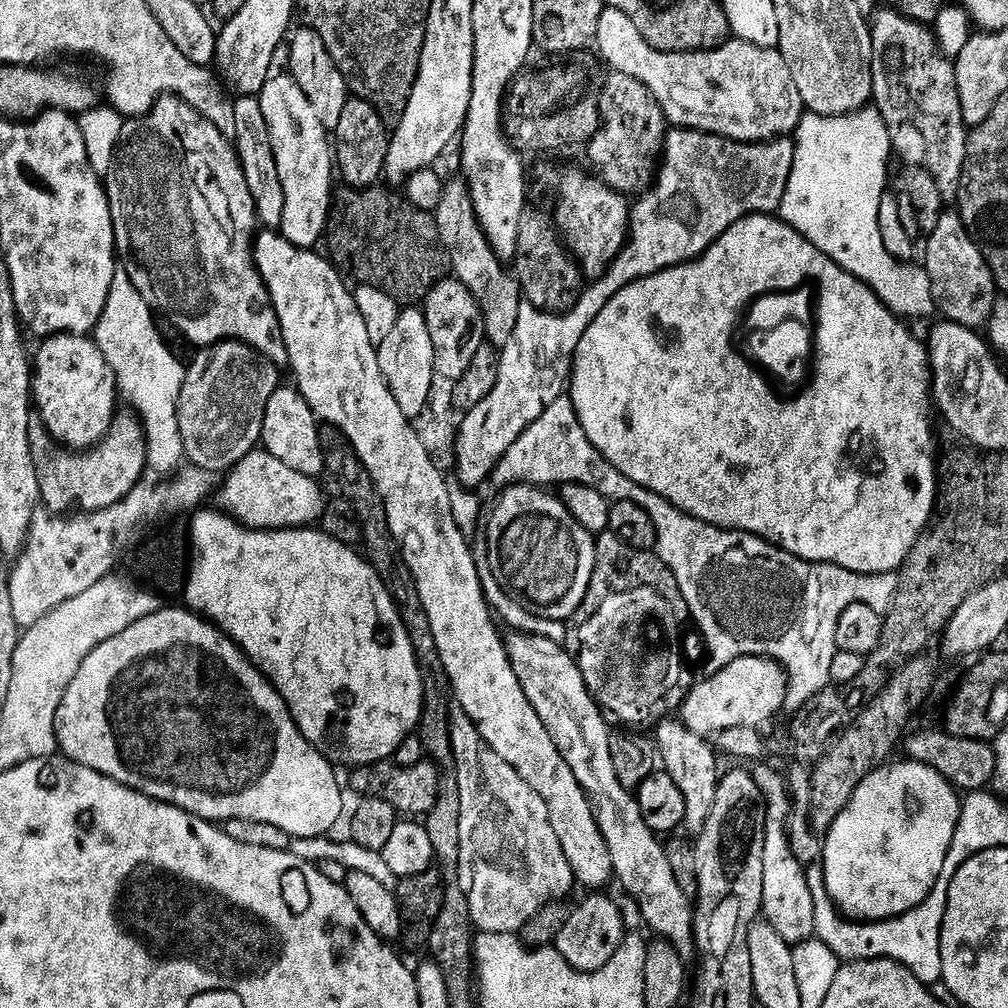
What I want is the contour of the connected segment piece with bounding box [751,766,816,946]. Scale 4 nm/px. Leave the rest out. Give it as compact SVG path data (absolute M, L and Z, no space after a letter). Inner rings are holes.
M756 766L751 769L752 777L758 782L758 786L764 794L764 801L768 803L768 821L766 822L766 842L764 843L764 906L762 909L763 915L766 917L767 923L772 924L780 934L782 934L784 940L789 944L795 946L800 943L801 940L813 939L816 931L816 923L814 922L814 898L812 897L812 884L806 873L805 865L800 864L798 858L791 852L791 842L788 840L789 833L789 817L792 815L792 800L790 799L789 786L786 783L785 777L775 772L772 768L760 768L764 766Z

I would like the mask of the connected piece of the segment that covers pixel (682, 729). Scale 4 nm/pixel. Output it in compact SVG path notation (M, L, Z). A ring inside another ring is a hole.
M676 718L660 721L659 724L655 725L654 732L656 732L654 744L658 749L663 771L667 772L670 778L674 778L681 790L684 791L688 816L692 818L694 816L697 816L697 818L707 816L710 806L714 802L718 783L718 771L716 772L717 749L705 737L692 732ZM700 784L704 788L700 788Z

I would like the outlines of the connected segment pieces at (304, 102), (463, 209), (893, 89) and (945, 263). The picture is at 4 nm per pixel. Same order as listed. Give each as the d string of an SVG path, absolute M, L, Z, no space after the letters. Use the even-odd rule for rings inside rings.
M290 74L270 75L258 99L262 118L266 118L266 130L270 130L270 146L274 150L274 162L278 166L284 195L278 231L294 246L315 249L316 243L319 240L321 243L325 235L334 199L334 148L330 143L329 129L318 122L318 114L314 114L310 100L302 94L302 86L298 86Z
M463 179L448 180L444 193L435 210L436 225L447 263L454 271L455 279L462 281L466 290L474 294L484 319L484 335L487 343L499 350L510 342L514 326L518 326L518 314L522 303L519 283L510 275L499 256L490 246L486 234L476 217L472 195ZM504 267L504 268L503 268ZM509 276L509 277L508 277Z
M885 6L876 17L871 17L872 30L872 100L888 127L893 153L901 156L905 165L925 168L938 182L945 201L952 202L960 195L960 179L966 162L969 127L962 118L962 102L958 98L956 65L940 51L935 31L903 16L891 6Z
M946 210L938 225L927 235L924 269L930 278L937 311L947 320L973 330L983 329L998 303L996 280L988 260L978 250L957 211Z

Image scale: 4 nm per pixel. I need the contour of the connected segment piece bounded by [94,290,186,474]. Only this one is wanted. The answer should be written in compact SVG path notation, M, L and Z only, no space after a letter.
M117 291L114 298L109 299L104 313L100 315L100 323L94 329L94 339L116 375L119 395L132 403L131 411L139 416L144 426L144 441L148 445L147 467L156 474L172 474L185 459L182 434L179 432L179 394L186 368L164 345L156 329L157 317L152 307L145 302L142 294L127 291Z

